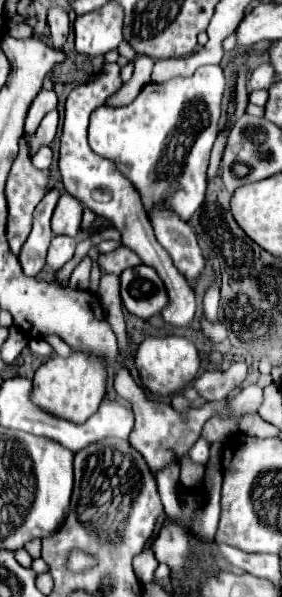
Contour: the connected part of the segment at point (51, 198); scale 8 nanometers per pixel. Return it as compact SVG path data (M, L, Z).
M59 188L49 190L33 212L33 230L19 254L19 262L25 270L25 274L29 274L29 276L37 276L41 272L41 268L45 266L47 248L53 238L51 214L53 214L53 208L55 208L59 196L61 196Z

